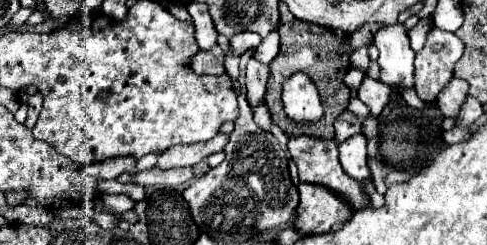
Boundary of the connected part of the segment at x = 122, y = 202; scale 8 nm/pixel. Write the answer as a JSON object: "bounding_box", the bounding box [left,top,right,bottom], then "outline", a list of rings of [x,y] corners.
{"bounding_box":[101,195,135,215],"outline":[[[103,195],[101,203],[107,213],[115,213],[115,215],[133,209],[133,205],[135,205],[127,195]]]}

